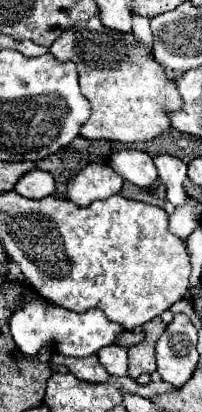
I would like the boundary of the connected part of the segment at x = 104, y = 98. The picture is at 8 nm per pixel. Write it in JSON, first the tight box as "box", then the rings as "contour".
{"box":[50,17,182,143],"contour":[[[98,17],[80,21],[72,29],[64,31],[62,37],[52,43],[50,53],[60,61],[76,63],[78,67],[82,95],[92,105],[92,115],[80,129],[80,135],[86,139],[122,143],[150,141],[170,127],[166,111],[176,111],[182,105],[174,81],[164,77],[164,71],[156,65],[152,53],[138,45],[132,33],[120,35],[114,31],[112,35]]]}

